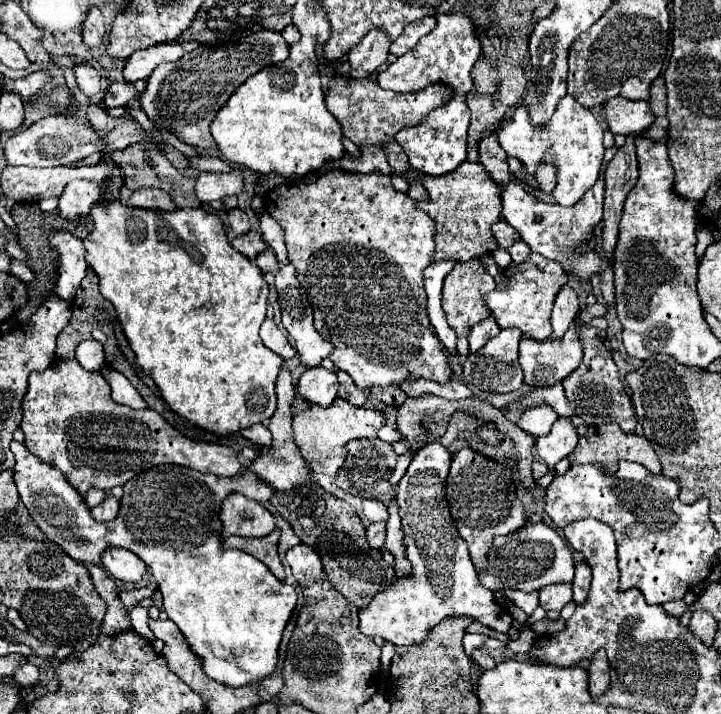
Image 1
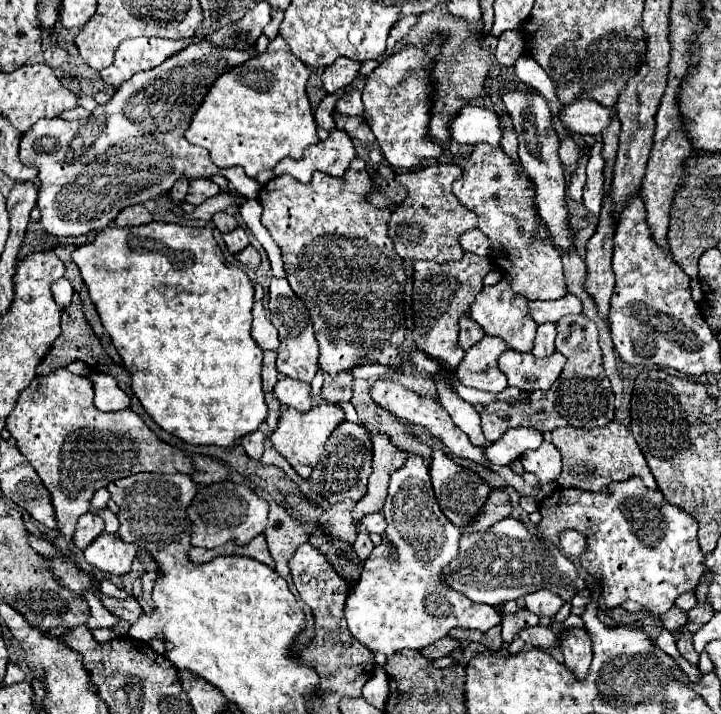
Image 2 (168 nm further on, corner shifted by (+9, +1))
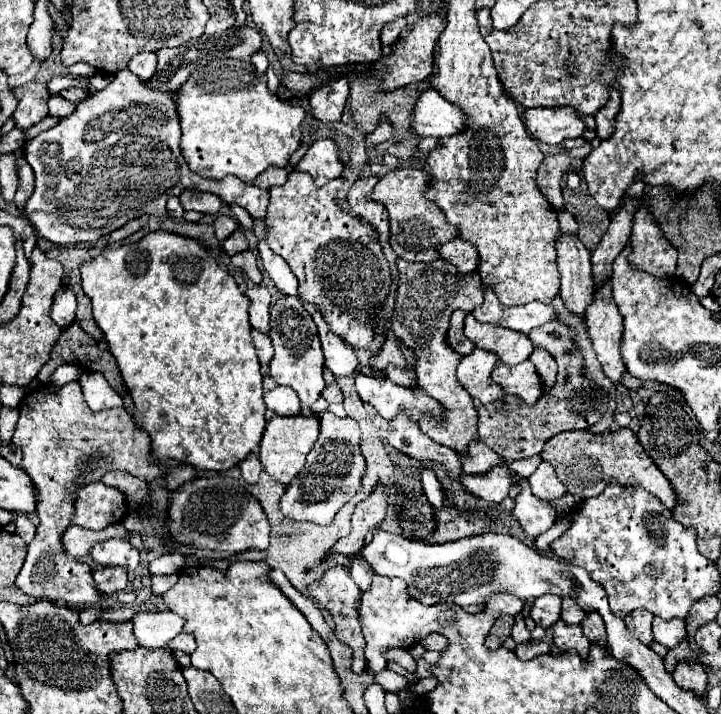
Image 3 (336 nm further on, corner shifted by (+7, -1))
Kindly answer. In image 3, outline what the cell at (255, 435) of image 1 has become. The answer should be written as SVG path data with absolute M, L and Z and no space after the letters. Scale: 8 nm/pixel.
M256 452L248 454L248 458L242 460L240 470L242 470L244 480L248 480L248 482L258 482L258 474L260 474L260 470L262 470L262 464L260 464L258 454L256 454Z

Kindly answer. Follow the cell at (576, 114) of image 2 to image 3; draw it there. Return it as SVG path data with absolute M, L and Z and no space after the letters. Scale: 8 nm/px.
M572 106L526 110L526 126L538 140L560 144L564 138L580 138L588 132L586 122Z

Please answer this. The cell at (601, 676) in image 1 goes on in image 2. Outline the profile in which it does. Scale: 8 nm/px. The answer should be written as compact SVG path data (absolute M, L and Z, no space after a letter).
M568 628L560 634L560 650L564 654L564 664L578 676L588 674L592 662L592 642L590 636L580 628Z

